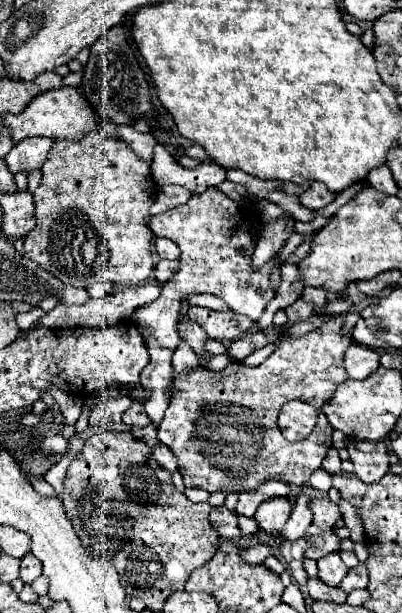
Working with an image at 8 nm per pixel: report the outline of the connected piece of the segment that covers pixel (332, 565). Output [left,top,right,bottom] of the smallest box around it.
[319,554,347,586]

